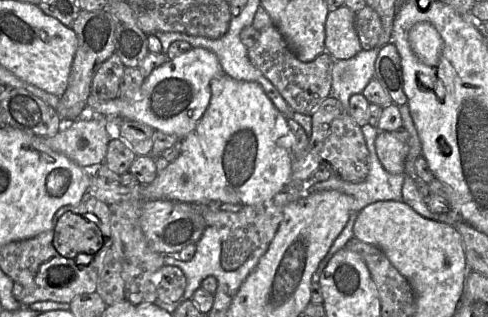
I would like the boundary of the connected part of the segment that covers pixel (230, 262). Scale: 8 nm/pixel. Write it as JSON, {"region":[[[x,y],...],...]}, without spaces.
{"region":[[[283,190],[264,202],[243,206],[238,212],[212,212],[212,209],[203,207],[203,205],[191,205],[203,218],[206,226],[213,225],[218,229],[221,238],[221,266],[224,270],[233,271],[242,266],[257,248],[263,245],[269,246],[284,218],[285,207],[299,198],[301,197],[296,197]]]}

